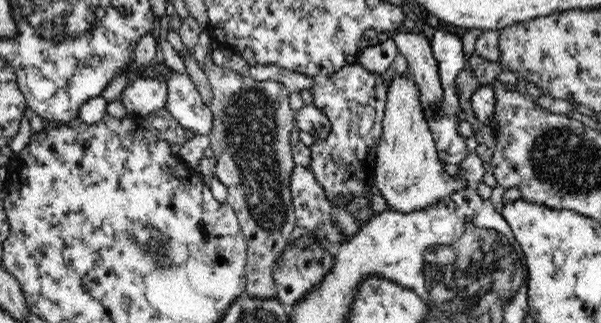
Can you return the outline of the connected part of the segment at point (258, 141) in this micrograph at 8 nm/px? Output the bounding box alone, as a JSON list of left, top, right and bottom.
[203,55,297,299]

